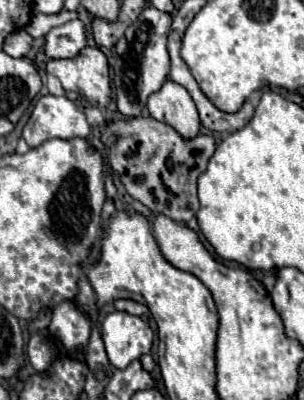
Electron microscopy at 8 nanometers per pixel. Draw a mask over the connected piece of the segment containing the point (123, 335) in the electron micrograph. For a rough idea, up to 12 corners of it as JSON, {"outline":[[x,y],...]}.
{"outline":[[125,311],[103,319],[101,337],[117,369],[149,354],[149,323]]}

